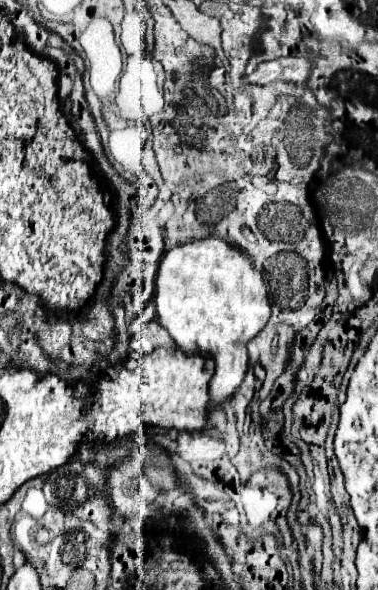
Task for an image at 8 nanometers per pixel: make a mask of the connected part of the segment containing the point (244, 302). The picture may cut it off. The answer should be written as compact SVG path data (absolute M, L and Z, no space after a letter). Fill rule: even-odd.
M205 237L183 245L175 245L161 259L155 281L153 303L157 309L157 321L169 331L169 335L179 345L179 349L197 355L209 353L215 359L215 375L211 379L211 393L209 393L211 405L229 399L237 391L237 387L241 385L247 373L247 363L249 363L247 343L267 325L271 315L263 273L255 269L253 259L245 251L217 237Z

